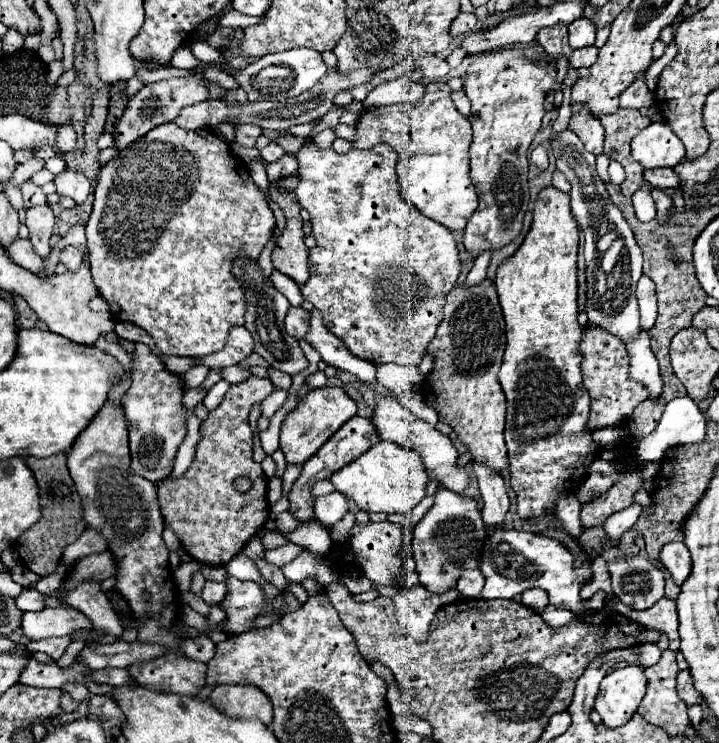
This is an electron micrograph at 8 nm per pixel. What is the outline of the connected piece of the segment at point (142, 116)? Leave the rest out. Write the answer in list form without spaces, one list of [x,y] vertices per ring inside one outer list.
[[[199,72],[193,74],[193,76],[189,76],[189,78],[171,78],[171,80],[161,80],[161,82],[153,82],[153,84],[143,86],[129,100],[129,104],[127,104],[121,120],[115,126],[115,148],[117,150],[127,148],[131,142],[139,140],[141,136],[145,136],[155,126],[173,122],[181,108],[197,104],[197,102],[205,102],[207,98],[209,98],[207,84],[205,84],[205,78]]]

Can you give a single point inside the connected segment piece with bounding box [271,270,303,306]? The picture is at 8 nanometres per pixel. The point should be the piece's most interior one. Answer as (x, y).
(284, 284)

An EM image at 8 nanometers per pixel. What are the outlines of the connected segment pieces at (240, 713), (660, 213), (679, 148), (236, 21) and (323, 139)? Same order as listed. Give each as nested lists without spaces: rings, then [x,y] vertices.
[[[219,684],[209,696],[217,708],[223,708],[227,716],[233,718],[257,718],[263,724],[273,720],[273,704],[265,692],[257,686],[245,684]]]
[[[653,190],[653,198],[655,198],[655,204],[657,204],[657,220],[669,218],[671,208],[673,208],[671,196],[667,196],[667,194],[661,192],[661,190]]]
[[[665,120],[651,122],[643,132],[639,132],[631,140],[631,152],[643,168],[657,168],[657,166],[677,166],[685,158],[685,146]]]
[[[227,10],[219,18],[219,24],[223,28],[247,28],[247,26],[253,26],[253,24],[259,24],[259,22],[263,22],[263,18],[249,18],[249,16],[235,12],[235,10]]]
[[[327,128],[327,130],[319,132],[317,136],[313,136],[313,142],[315,142],[319,148],[323,148],[323,150],[325,150],[325,148],[331,148],[333,140],[335,140],[335,134],[333,134],[331,128]]]

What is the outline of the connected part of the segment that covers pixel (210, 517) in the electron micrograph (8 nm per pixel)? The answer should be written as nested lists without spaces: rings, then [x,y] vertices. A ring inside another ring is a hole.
[[[257,376],[231,386],[219,408],[209,412],[209,418],[201,424],[203,438],[197,444],[197,454],[189,470],[179,480],[161,480],[155,484],[165,524],[177,534],[187,554],[201,564],[225,566],[269,518],[267,476],[261,464],[251,458],[253,430],[249,426],[249,412],[253,404],[263,402],[271,392],[273,382]],[[241,474],[253,482],[247,494],[239,494],[233,488],[233,480]]]

